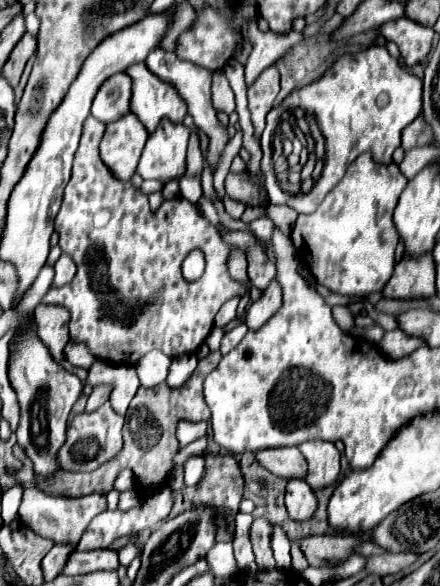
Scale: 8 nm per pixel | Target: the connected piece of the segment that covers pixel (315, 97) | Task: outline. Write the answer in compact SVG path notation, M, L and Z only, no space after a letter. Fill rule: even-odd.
M369 46L355 54L341 56L319 80L293 90L279 106L275 106L267 116L267 126L261 136L263 160L261 170L265 172L267 192L271 204L285 204L297 214L311 214L317 210L321 200L335 188L345 176L347 166L363 152L371 152L373 160L379 164L391 164L391 154L401 146L401 132L421 114L421 90L423 82L413 76L397 58L389 56L385 46ZM293 110L305 110L311 114L325 138L325 154L321 178L315 182L309 194L289 194L281 190L273 172L273 134L281 128L283 116Z

